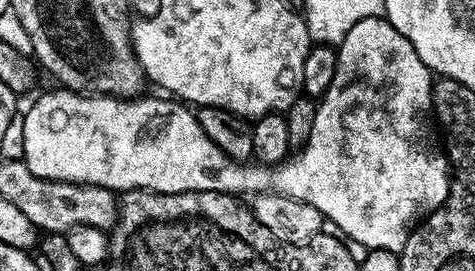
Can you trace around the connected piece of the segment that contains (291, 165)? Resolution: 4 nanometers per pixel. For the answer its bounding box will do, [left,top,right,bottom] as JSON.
[22,16,450,254]

